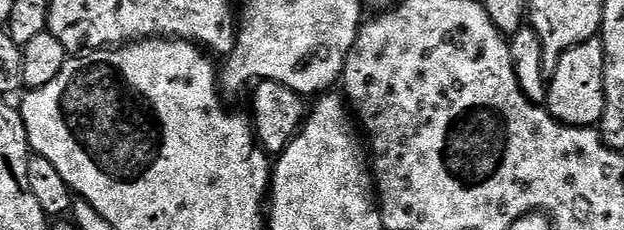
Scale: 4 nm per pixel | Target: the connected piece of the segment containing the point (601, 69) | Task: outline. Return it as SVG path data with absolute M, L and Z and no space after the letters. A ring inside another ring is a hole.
M600 37L567 51L548 84L547 109L552 118L568 126L596 127L605 111L605 49Z

